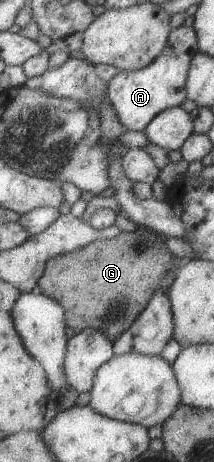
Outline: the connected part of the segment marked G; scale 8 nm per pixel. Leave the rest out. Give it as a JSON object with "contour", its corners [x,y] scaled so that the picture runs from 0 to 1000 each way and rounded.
{"contour":[[[640,491],[631,500],[575,500],[547,515],[449,519],[322,550],[234,561],[168,630],[248,643],[308,667],[308,701],[355,721],[425,708],[491,721],[523,738],[542,738],[650,688],[724,630],[762,623],[762,597],[780,597],[780,582],[827,582],[850,569],[846,561],[818,558],[790,550],[790,543],[776,513],[743,504],[724,506],[706,496]]]}

